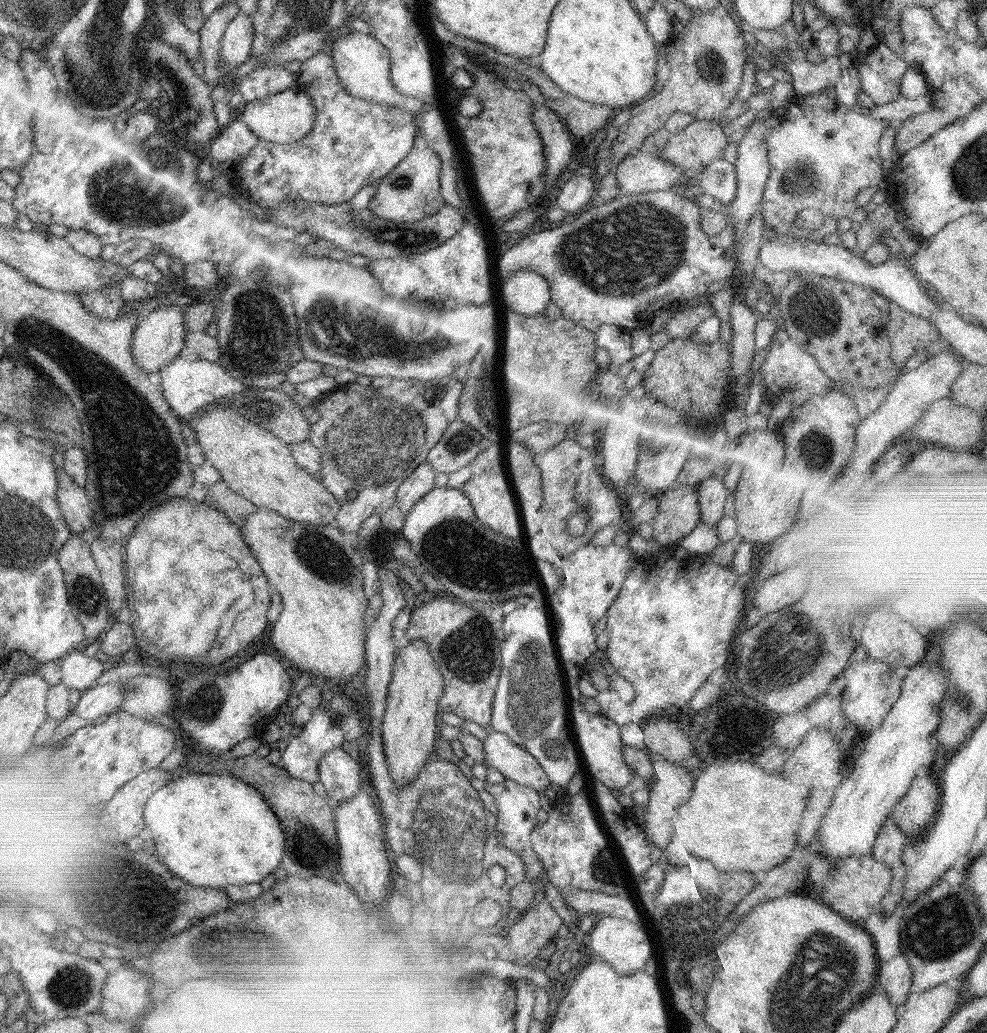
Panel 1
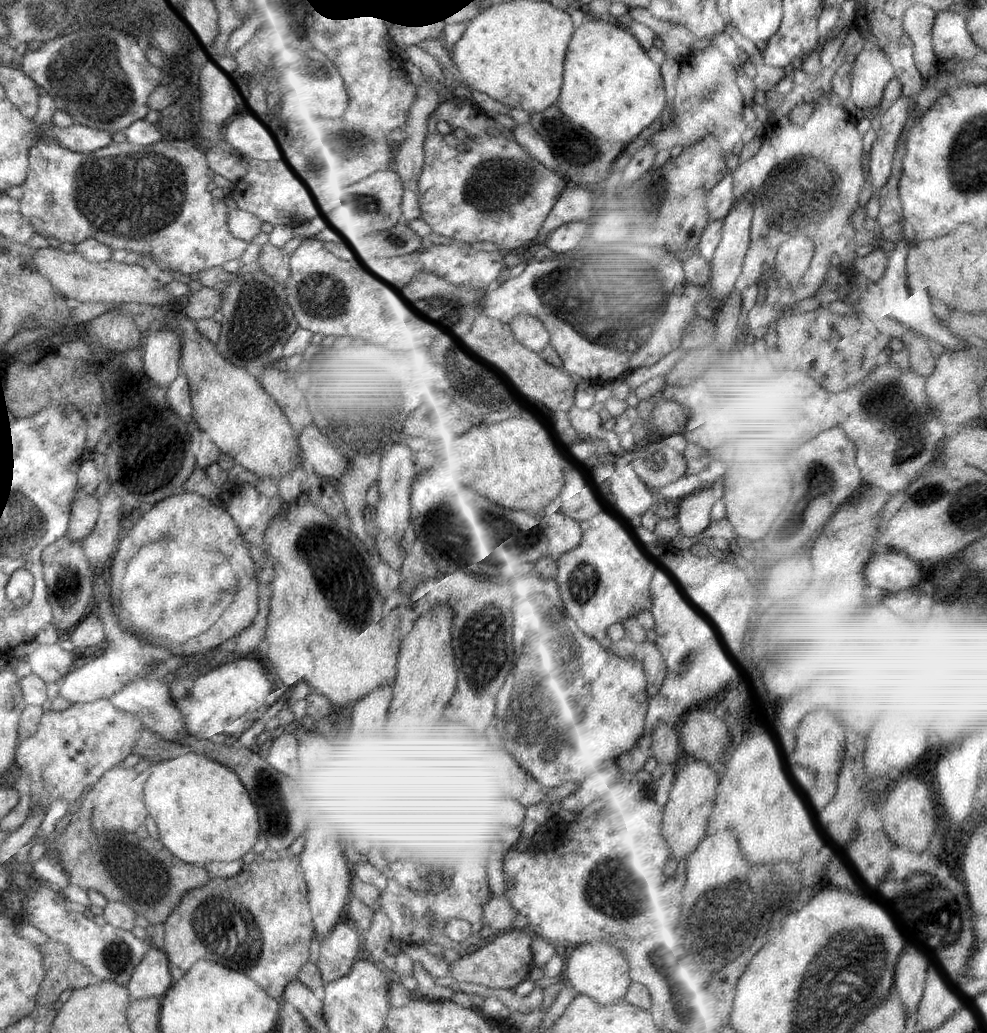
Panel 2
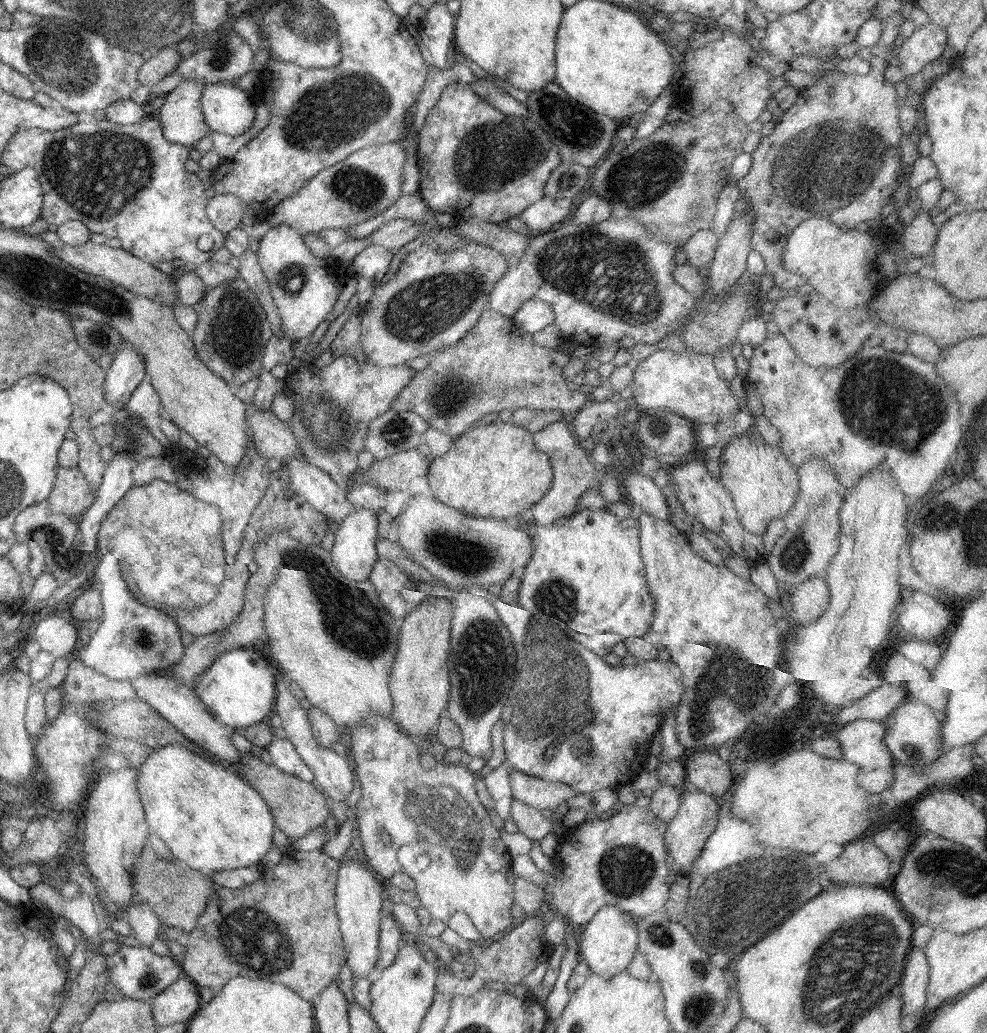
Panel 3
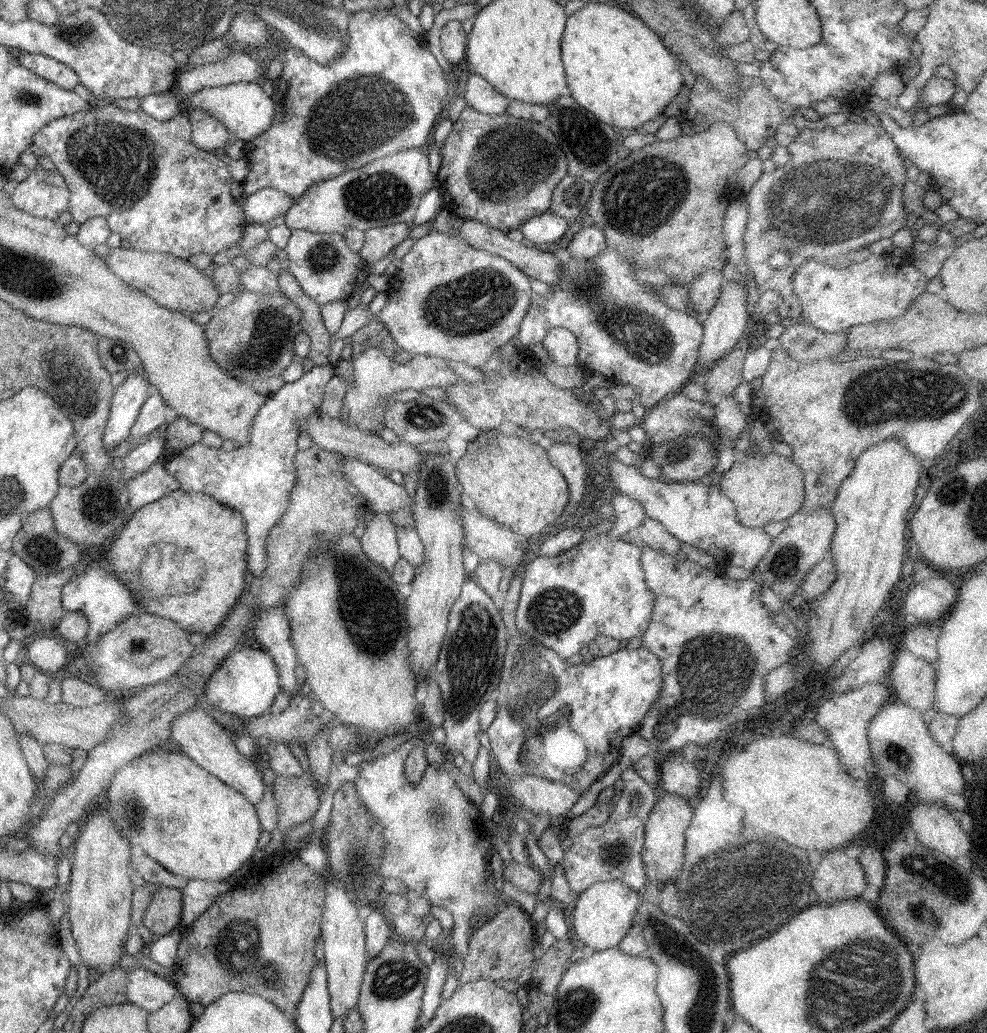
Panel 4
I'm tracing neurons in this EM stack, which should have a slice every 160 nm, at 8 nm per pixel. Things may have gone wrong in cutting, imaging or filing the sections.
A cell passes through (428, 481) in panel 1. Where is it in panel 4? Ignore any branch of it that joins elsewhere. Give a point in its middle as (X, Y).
(380, 543)

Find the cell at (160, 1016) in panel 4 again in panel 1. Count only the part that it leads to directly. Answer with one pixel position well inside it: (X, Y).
(125, 996)

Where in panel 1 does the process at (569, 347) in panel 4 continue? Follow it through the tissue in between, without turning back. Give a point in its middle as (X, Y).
(526, 292)

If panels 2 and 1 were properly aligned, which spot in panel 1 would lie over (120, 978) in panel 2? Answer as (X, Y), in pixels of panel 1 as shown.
(102, 1008)

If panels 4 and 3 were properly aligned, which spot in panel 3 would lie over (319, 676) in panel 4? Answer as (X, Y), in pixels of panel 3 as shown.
(324, 693)

